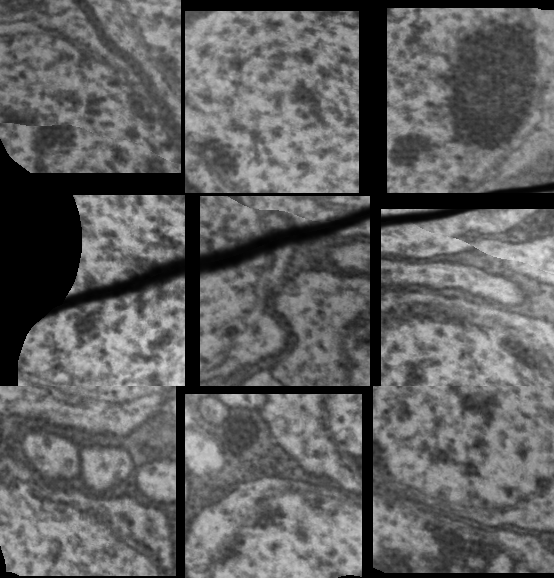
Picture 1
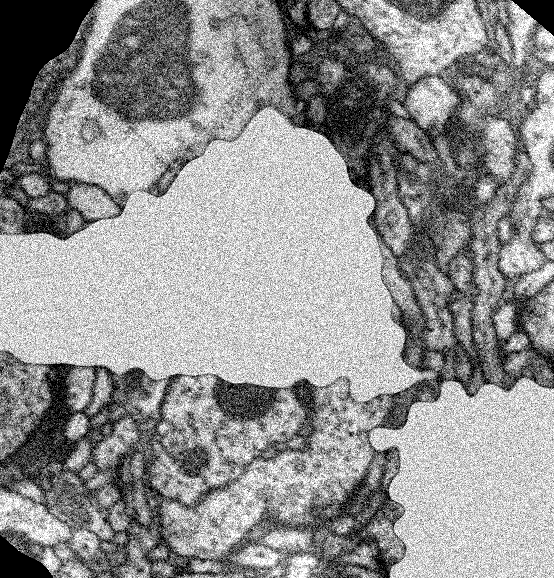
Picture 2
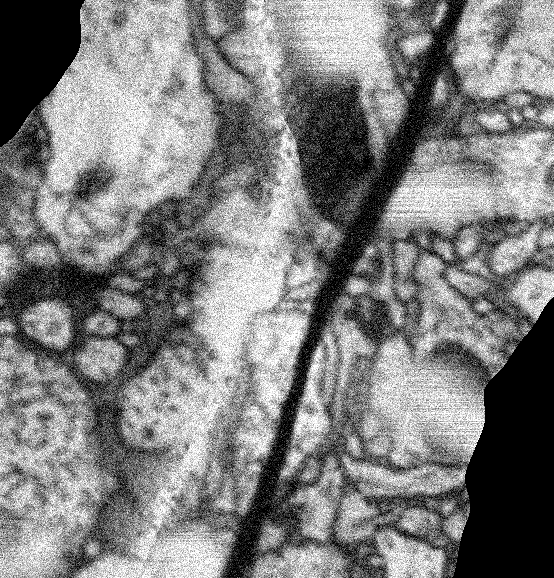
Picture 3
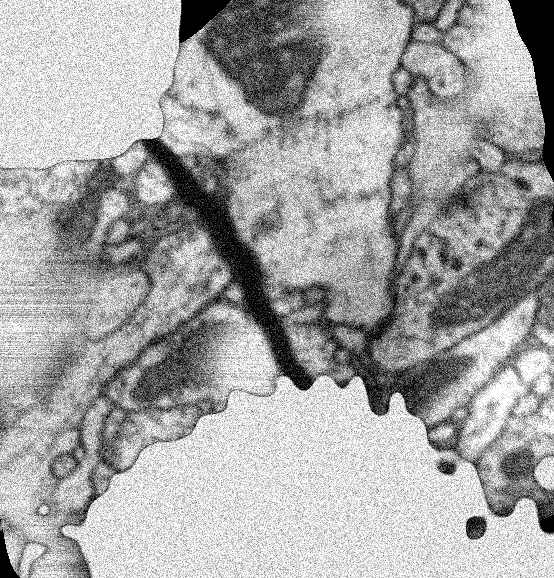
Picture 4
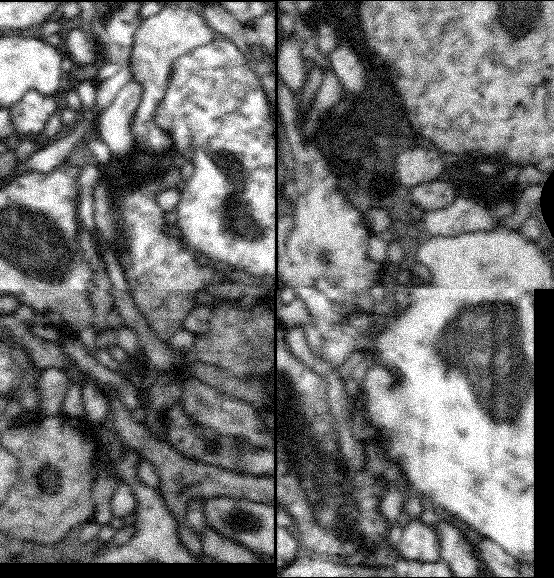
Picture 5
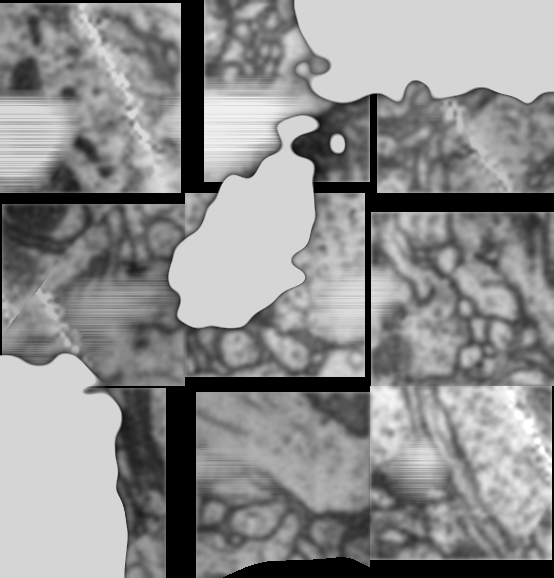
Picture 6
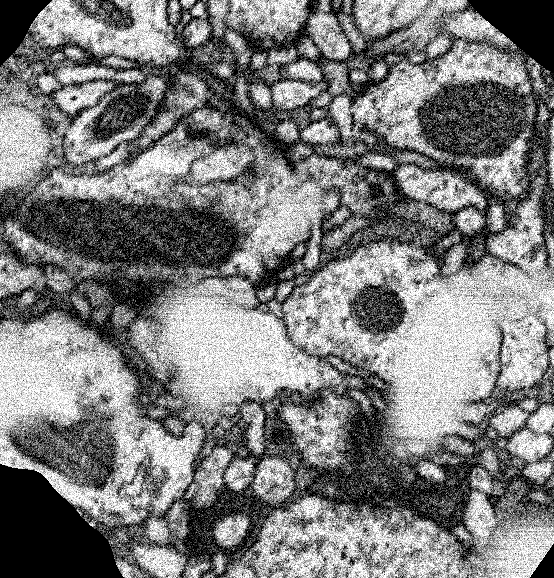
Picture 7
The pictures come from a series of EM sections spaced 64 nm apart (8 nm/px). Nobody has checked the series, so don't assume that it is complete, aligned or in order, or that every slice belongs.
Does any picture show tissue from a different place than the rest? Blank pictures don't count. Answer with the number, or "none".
1

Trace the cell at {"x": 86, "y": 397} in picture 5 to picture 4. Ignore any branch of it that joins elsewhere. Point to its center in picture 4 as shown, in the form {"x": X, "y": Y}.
{"x": 441, "y": 433}

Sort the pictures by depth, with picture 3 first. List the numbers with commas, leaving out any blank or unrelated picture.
3, 7, 5, 2, 6, 4

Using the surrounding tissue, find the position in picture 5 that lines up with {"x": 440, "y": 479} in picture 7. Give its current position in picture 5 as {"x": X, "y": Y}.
{"x": 324, "y": 29}

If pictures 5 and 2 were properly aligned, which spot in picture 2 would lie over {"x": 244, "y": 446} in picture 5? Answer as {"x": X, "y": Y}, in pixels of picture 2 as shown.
{"x": 410, "y": 199}

